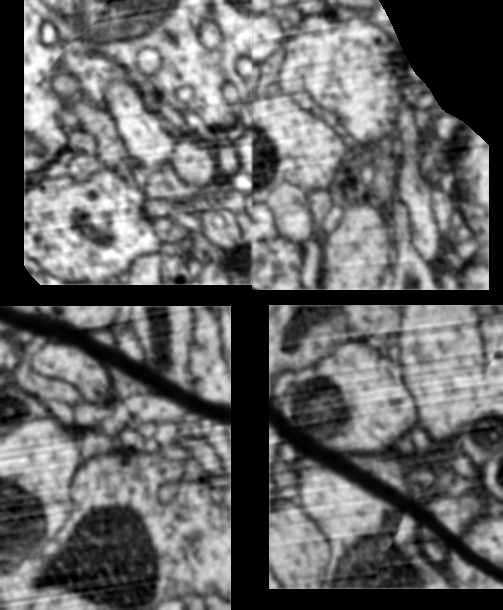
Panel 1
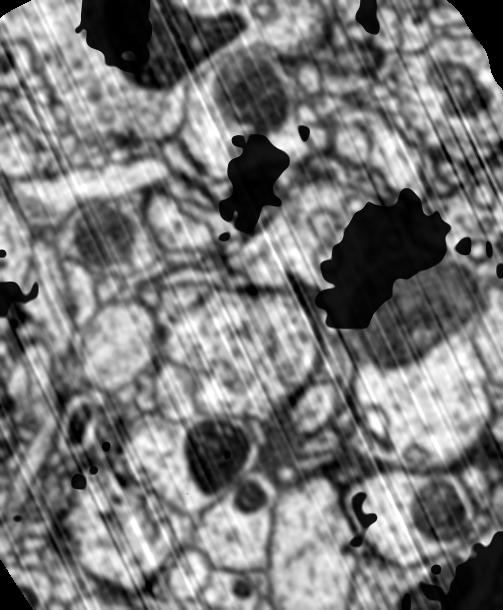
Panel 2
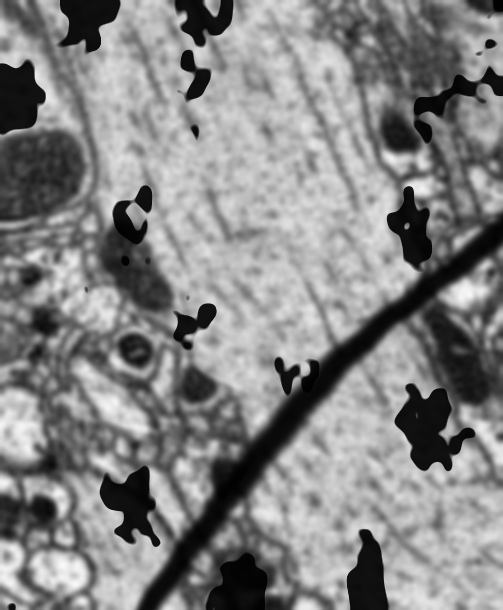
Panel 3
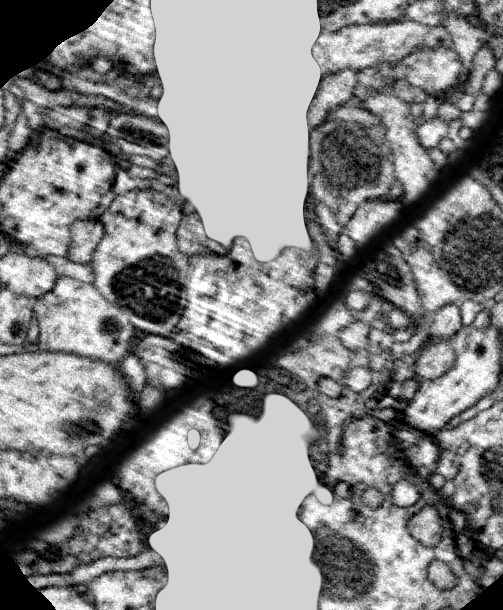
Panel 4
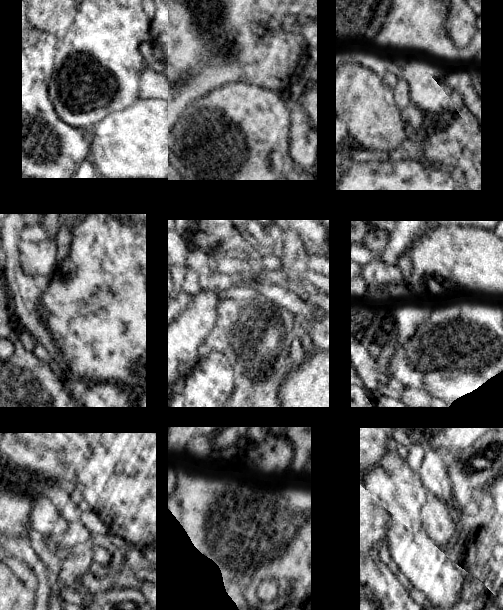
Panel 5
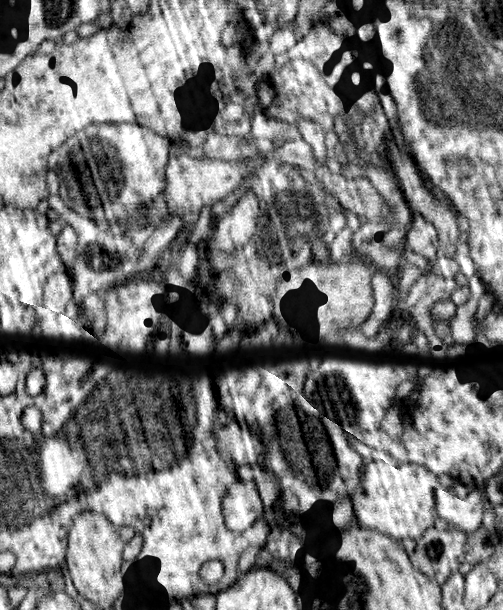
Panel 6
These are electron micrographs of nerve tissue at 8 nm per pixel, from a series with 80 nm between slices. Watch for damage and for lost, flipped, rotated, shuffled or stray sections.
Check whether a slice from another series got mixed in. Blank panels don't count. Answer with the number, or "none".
3

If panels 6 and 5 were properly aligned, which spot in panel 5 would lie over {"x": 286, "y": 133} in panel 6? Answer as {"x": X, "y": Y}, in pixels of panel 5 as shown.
{"x": 215, "y": 267}

